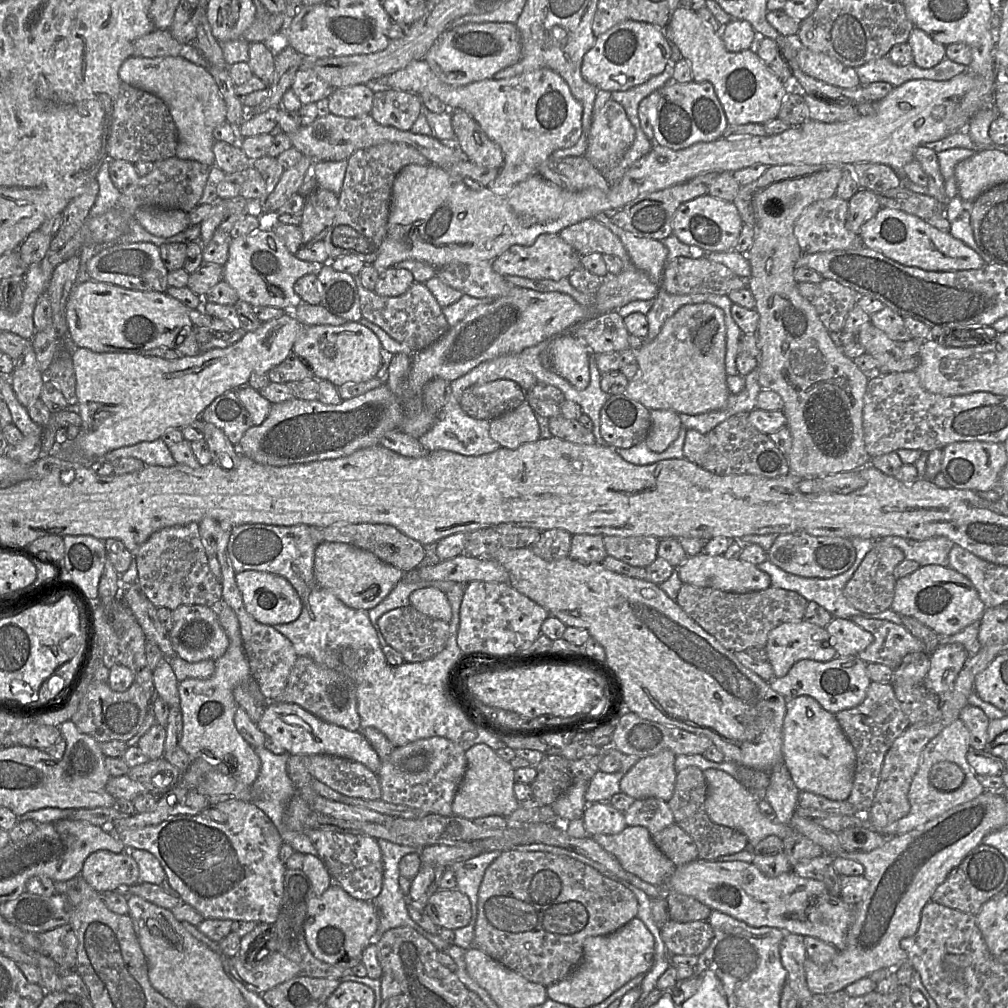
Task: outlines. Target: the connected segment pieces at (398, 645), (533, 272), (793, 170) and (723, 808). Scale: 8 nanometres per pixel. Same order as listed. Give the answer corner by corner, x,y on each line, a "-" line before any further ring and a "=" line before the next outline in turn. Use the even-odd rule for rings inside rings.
412,606
384,613
377,621
377,630
383,639
398,651
405,662
424,662
438,654
449,638
449,623
429,617
=
558,233
541,234
531,245
512,245
491,261
492,269
503,276
551,280
567,278
580,264
581,255
561,239
=
853,165
769,166
757,180
741,186
733,201
743,223
750,225
754,232
753,244
744,255
751,266
747,289
755,298
755,310
759,314
756,331
760,350
757,381
761,389
774,391
783,400
782,411
792,439
788,454
789,473
799,476
801,480
858,471
870,464
872,459
865,449
863,436
864,396
871,374
861,371
853,359
842,353
842,348
836,347
810,300
798,292
793,276
795,264
803,255
794,235
795,222
809,205
835,196
843,169
847,169
847,166
=
716,768
706,769
703,774
707,783
704,808
712,822
740,831
753,847
768,836
774,835
783,840
797,832
790,824
779,823
765,817
759,809
757,795
745,788
732,775

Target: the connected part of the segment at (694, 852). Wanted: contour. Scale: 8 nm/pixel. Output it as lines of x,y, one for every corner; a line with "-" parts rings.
676,823
653,834
652,839
676,867
698,859
698,849
693,839

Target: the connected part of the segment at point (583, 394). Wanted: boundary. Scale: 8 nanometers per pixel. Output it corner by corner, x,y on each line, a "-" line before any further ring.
593,353
590,354
589,370
590,383
584,390
577,390
551,368
545,368
542,383
558,388
564,395
565,400
577,403
581,407
582,413
589,416
593,423
591,431
595,437
596,444
608,446
600,432
600,411
611,395
602,391
600,387
603,374
596,365

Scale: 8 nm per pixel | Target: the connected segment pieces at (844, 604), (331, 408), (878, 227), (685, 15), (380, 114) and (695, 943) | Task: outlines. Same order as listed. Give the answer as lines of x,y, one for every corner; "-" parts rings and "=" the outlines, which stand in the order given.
855,537
855,538
851,538
850,540
856,551
855,562
847,571
832,578
809,578
809,577
801,577
801,576
793,575
793,574
783,571
782,569
774,565
772,562
770,562
768,559
766,559
764,562
756,566
758,567
758,569
767,573
770,576
771,578
770,587
782,588
785,590
797,592
798,594
803,596
808,602
810,601
816,602
817,604
822,606
829,613
831,613
833,617
850,619
854,616
859,616
859,617
863,617
866,619
886,620
886,621
890,621
895,624
903,625
901,616
891,609
888,609
881,613
869,614
869,613
865,613
865,612
862,612
854,608
845,599
843,595
843,589
846,583
853,576
854,572
860,565
865,555
874,547
875,542
879,539
863,539
863,538
=
387,384
338,405
293,398
272,404
263,423
248,429
236,447
242,456
275,467
338,459
379,445
387,432
401,429
402,421
403,408
=
882,207
872,219
862,225
858,235
865,247
904,266
942,272
980,269
986,264
974,250
950,233
937,230
915,215
892,208
=
678,8
672,13
664,32
670,43
679,49
683,59
690,62
693,81
710,82
714,86
715,94
724,109
729,125
765,124
778,118
781,103
788,93
787,86
768,69
756,52
750,49
736,53
729,52
720,34
706,26
696,13
686,8
=
402,90
374,91
370,116
383,126
409,131
421,112
420,96
=
669,919
659,929
670,955
699,956
714,936
708,921
681,923

